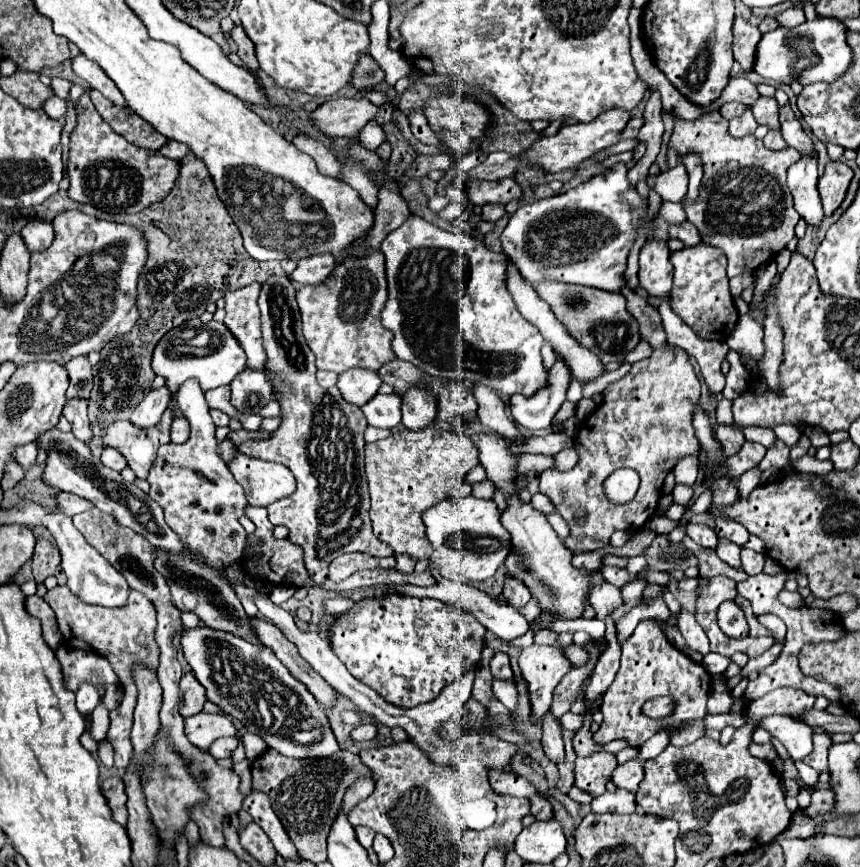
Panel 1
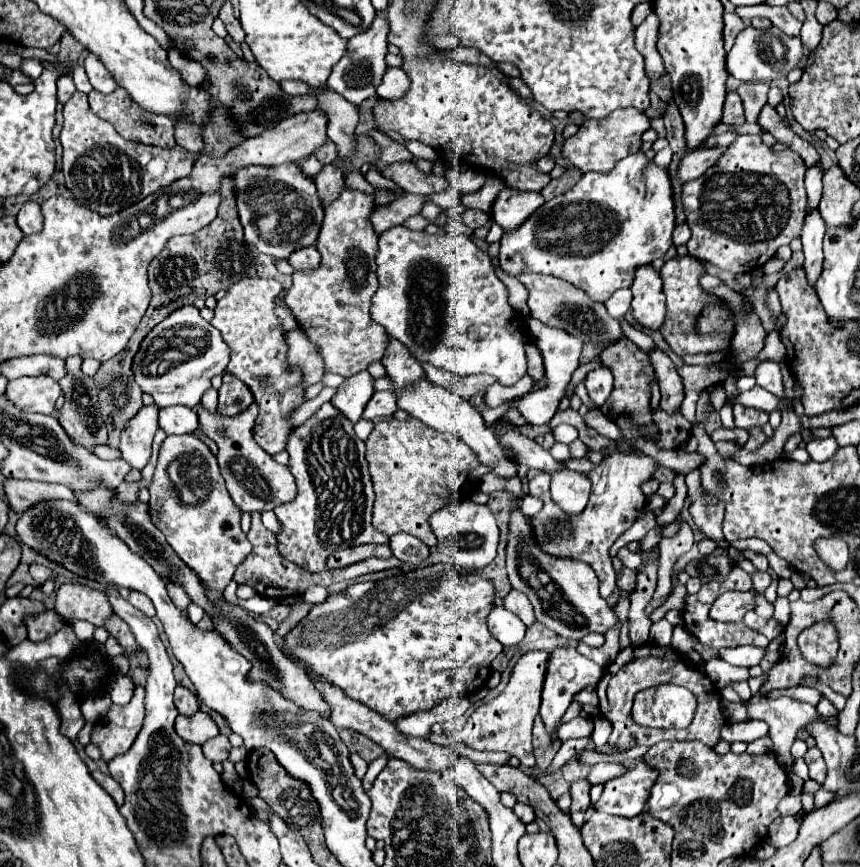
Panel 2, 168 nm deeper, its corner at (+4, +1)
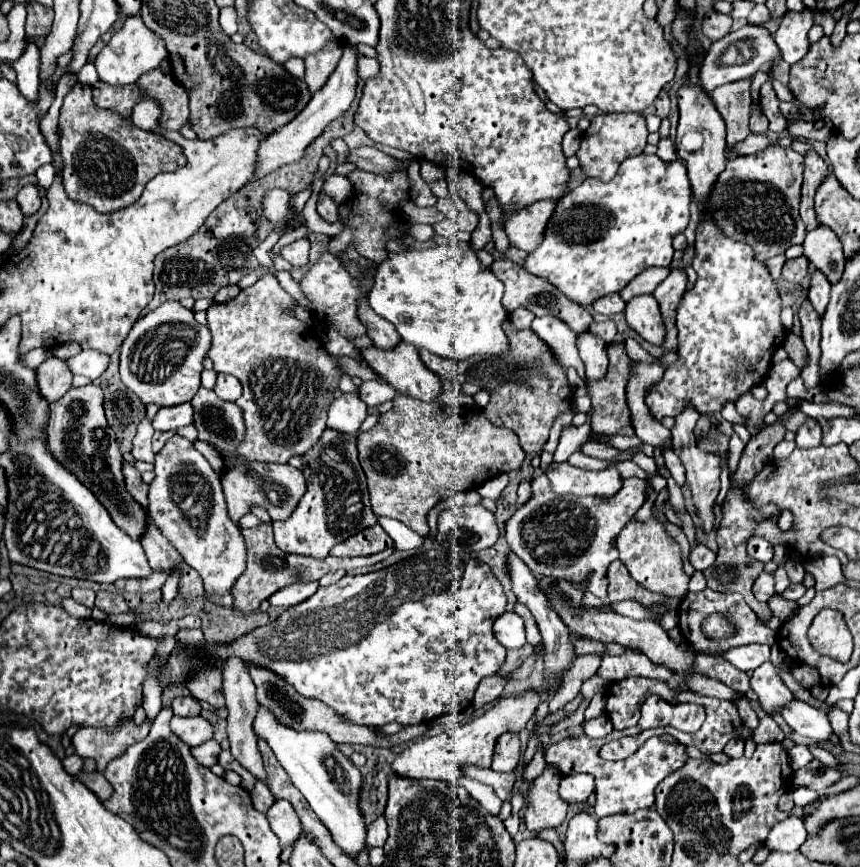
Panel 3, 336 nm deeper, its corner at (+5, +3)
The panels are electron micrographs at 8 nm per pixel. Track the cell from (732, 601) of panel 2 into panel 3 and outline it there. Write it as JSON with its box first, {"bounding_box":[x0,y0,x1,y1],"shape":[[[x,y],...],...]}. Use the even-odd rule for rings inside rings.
{"bounding_box":[754,573,774,601],"shape":[[[762,573],[756,581],[754,581],[754,597],[758,601],[768,601],[772,595],[774,595],[774,581],[772,581],[772,573]]]}

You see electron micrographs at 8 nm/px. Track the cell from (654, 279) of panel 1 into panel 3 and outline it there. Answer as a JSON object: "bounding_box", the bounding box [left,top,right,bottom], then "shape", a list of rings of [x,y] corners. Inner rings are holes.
{"bounding_box":[626,295,664,345],"shape":[[[638,295],[626,303],[626,323],[642,339],[660,345],[664,339],[664,323],[660,315],[658,301],[654,295]]]}

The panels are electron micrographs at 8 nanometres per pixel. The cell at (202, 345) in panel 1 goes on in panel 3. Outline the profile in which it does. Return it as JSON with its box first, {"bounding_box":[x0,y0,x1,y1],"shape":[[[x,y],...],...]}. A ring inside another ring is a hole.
{"bounding_box":[120,301,212,407],"shape":[[[180,301],[160,305],[156,311],[140,317],[120,349],[120,377],[142,403],[172,407],[192,401],[200,389],[202,361],[212,349],[212,333],[206,325],[194,319],[194,313],[182,307]]]}

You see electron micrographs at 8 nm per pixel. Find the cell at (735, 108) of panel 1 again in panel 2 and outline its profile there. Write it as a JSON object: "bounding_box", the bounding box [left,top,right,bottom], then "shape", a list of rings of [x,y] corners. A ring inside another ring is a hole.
{"bounding_box":[723,91,745,127],"shape":[[[727,91],[725,107],[723,107],[723,123],[733,125],[733,127],[745,123],[743,103],[741,103],[741,97],[737,95],[737,91]]]}

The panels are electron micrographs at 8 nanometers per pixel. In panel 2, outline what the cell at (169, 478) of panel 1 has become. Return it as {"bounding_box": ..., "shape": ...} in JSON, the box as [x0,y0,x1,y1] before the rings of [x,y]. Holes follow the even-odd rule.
{"bounding_box":[149,433,251,607],"shape":[[[193,433],[167,437],[161,445],[149,493],[149,515],[155,527],[163,531],[179,559],[201,579],[207,599],[219,607],[235,567],[251,553],[251,543],[241,531],[241,513],[225,489],[215,455]]]}

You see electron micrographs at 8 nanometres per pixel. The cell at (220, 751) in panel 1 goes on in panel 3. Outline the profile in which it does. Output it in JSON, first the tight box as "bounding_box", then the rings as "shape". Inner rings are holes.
{"bounding_box":[192,739,220,767],"shape":[[[214,739],[198,745],[192,749],[194,753],[194,759],[200,763],[200,765],[206,765],[206,767],[212,767],[214,763],[218,763],[218,755],[220,755],[220,743],[216,743]]]}

